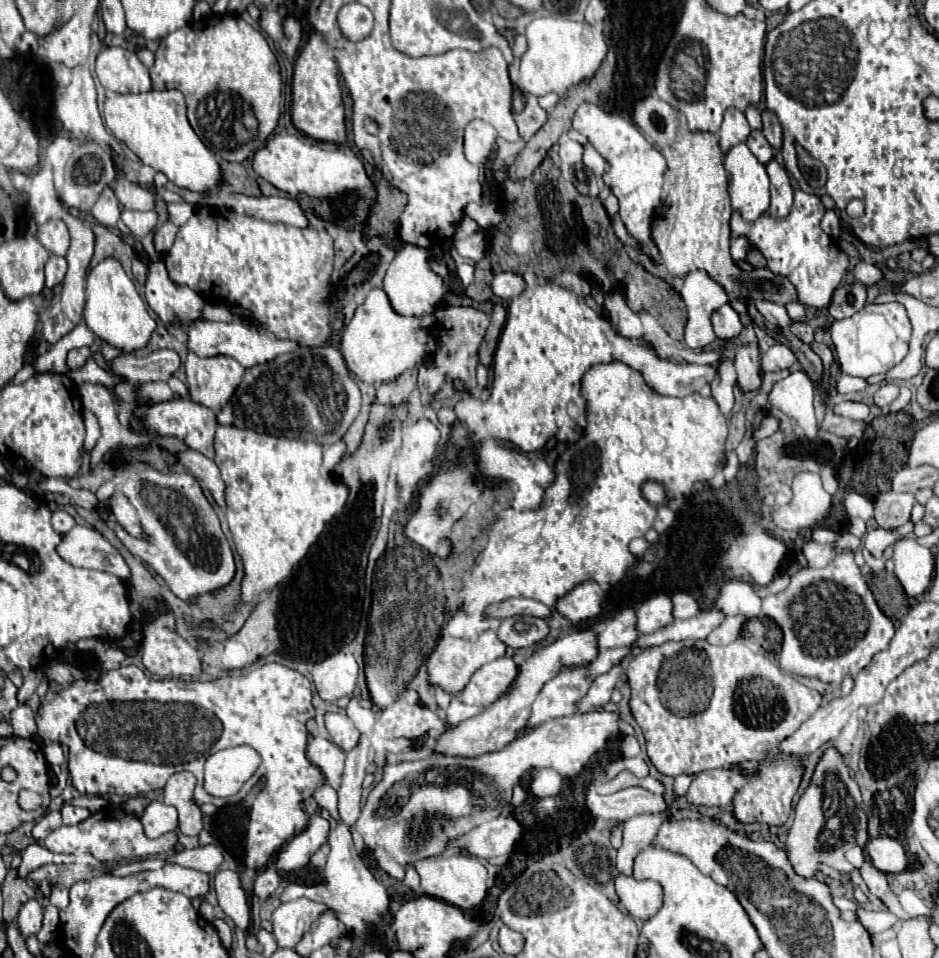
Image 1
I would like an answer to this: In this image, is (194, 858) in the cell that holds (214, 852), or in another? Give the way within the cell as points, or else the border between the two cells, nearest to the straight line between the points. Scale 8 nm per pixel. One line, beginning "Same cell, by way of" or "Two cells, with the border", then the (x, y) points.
Same cell, by way of (204, 854)

